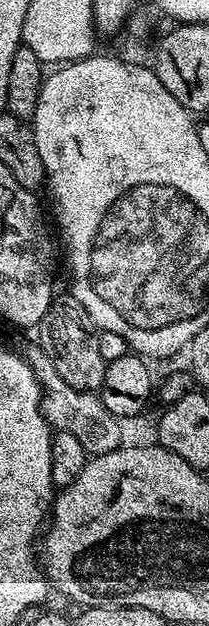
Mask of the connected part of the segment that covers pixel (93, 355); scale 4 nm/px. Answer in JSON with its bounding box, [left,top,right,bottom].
[38,292,108,391]

